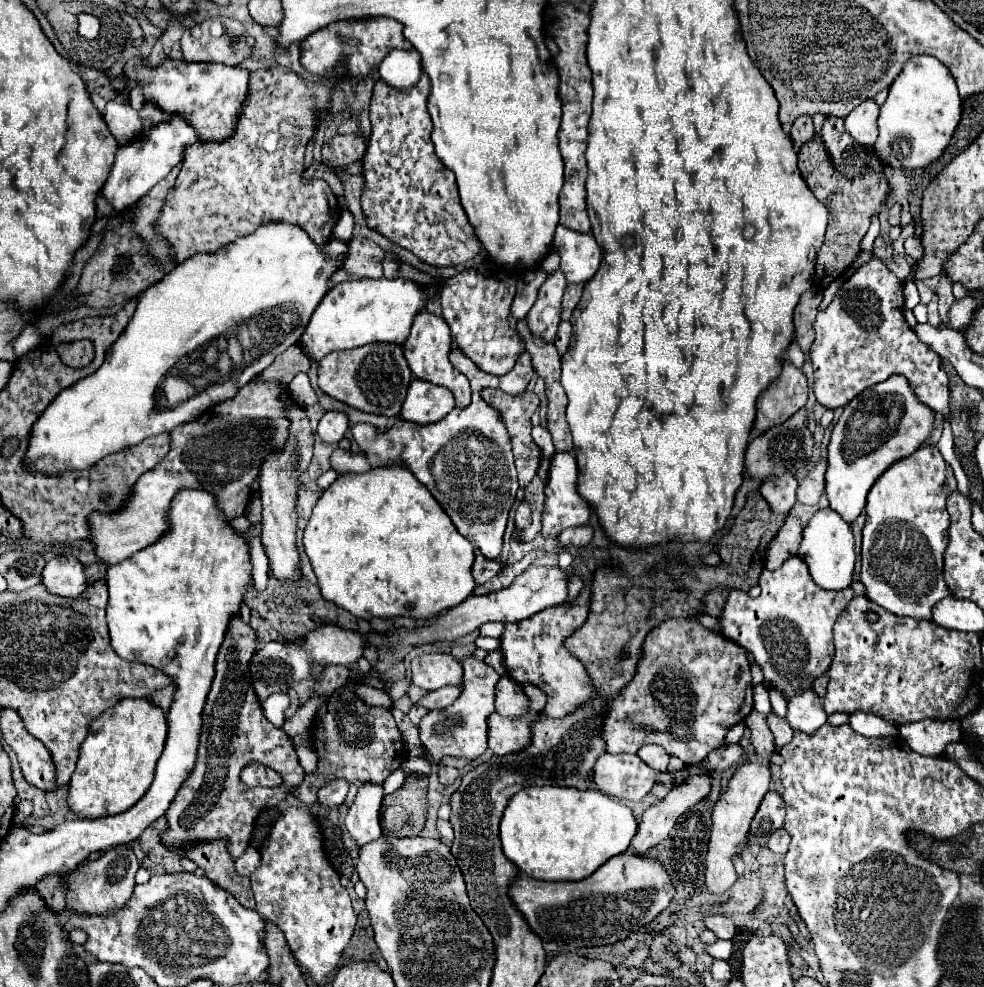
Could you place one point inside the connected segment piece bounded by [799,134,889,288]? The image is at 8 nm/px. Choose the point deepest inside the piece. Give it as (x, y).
(851, 202)

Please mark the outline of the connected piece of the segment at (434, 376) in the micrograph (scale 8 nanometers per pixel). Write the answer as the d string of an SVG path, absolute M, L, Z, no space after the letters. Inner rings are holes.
M419 312L413 320L413 326L411 326L411 332L407 336L407 340L403 342L403 352L405 352L405 358L407 358L407 364L413 372L415 378L421 378L421 380L429 380L431 384L437 384L437 386L443 386L447 390L453 392L455 396L455 406L457 408L465 408L469 402L471 402L471 390L469 390L469 380L451 366L449 362L449 350L451 350L451 332L449 332L449 326L447 322L441 318L441 316L435 316L431 312Z

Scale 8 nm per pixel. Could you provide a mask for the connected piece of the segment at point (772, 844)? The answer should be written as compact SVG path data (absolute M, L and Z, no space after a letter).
M781 828L781 830L775 830L775 834L771 834L767 846L775 852L775 854L785 854L787 848L789 848L789 834Z

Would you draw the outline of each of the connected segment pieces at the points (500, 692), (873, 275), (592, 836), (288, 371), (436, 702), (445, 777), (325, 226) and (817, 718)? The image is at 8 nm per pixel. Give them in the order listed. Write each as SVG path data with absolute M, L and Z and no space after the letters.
M501 676L497 684L495 706L497 712L503 716L523 716L529 710L529 698L525 696L523 688L515 684L509 676Z
M873 258L863 264L847 282L843 282L833 302L817 314L813 324L815 340L809 352L809 362L815 372L813 394L827 408L845 406L865 388L879 384L895 374L907 374L917 400L933 410L949 416L947 374L941 368L941 358L931 352L909 328L903 316L903 282Z
M567 786L527 788L513 796L501 818L501 844L505 856L527 876L537 880L567 882L591 876L609 858L625 852L637 832L637 820L629 806L609 798L599 790L577 790Z
M295 344L287 348L283 354L279 354L275 358L275 364L271 364L271 368L267 368L261 374L261 378L279 378L283 380L283 384L289 384L295 374L299 374L301 370L309 370L309 366L311 366L309 356Z
M445 686L435 692L429 692L425 698L421 698L419 704L429 710L443 710L451 706L459 698L459 694L461 694L461 686Z
M439 766L439 768L437 768L437 776L439 776L439 782L441 782L443 786L451 786L451 784L457 780L459 770L449 768L449 766Z
M339 64L339 68L331 72L331 76L323 76L319 82L307 82L285 66L251 72L249 100L237 124L235 136L231 136L223 144L195 142L187 148L177 184L167 194L161 214L155 222L157 234L171 244L171 256L177 264L199 252L215 252L225 244L251 234L261 224L277 220L299 224L319 246L327 242L333 226L339 220L341 208L325 180L305 178L305 148L319 124L329 116L331 92L343 78L347 78L345 64Z
M811 690L799 692L793 696L787 706L787 722L793 730L801 730L805 734L813 734L827 722L827 714L823 710L823 702Z

